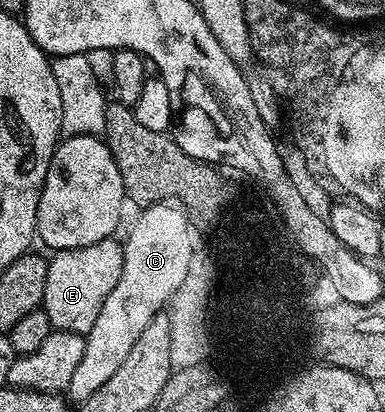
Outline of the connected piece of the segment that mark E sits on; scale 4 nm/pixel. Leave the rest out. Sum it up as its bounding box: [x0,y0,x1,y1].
[41,237,123,336]

